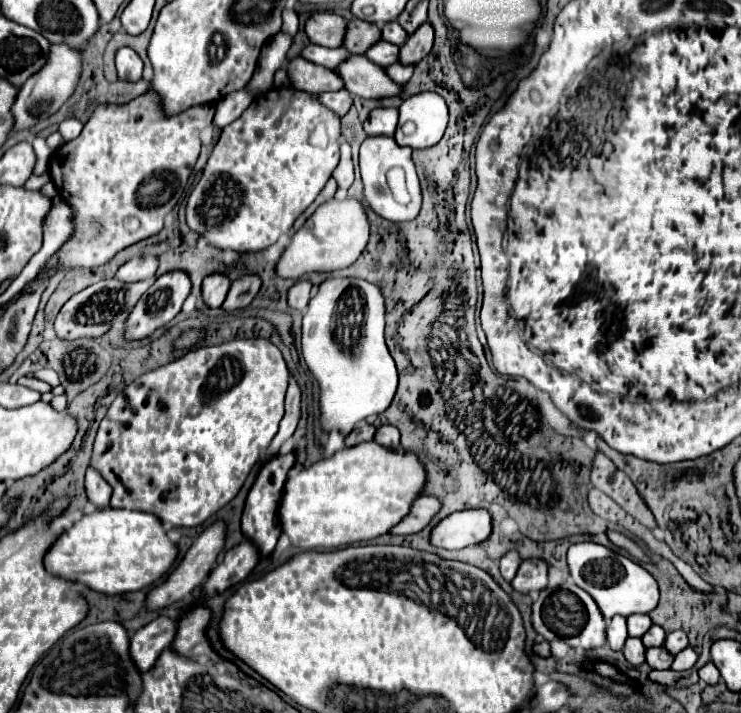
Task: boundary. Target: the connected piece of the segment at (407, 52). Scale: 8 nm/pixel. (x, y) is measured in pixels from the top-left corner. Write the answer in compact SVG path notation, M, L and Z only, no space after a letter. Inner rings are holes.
M427 21L423 23L413 35L409 35L409 39L401 45L401 53L399 53L399 61L403 65L407 63L419 63L433 47L433 25Z

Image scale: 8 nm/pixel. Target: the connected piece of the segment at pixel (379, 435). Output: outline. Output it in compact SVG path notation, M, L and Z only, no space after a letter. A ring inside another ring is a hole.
M383 425L375 433L375 441L389 449L399 449L399 431L393 425Z

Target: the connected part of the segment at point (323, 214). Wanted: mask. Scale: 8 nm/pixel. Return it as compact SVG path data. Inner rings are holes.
M345 199L323 203L307 221L305 225L291 237L289 245L283 249L275 273L281 279L299 281L309 273L329 273L335 269L349 267L357 261L361 251L365 249L369 239L369 223L365 217L365 209L357 199Z

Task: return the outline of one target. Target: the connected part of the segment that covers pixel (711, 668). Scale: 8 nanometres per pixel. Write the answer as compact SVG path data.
M709 661L705 667L701 667L701 669L699 669L699 677L701 677L701 681L703 681L703 683L715 685L715 683L719 681L719 671L717 671L717 667Z

